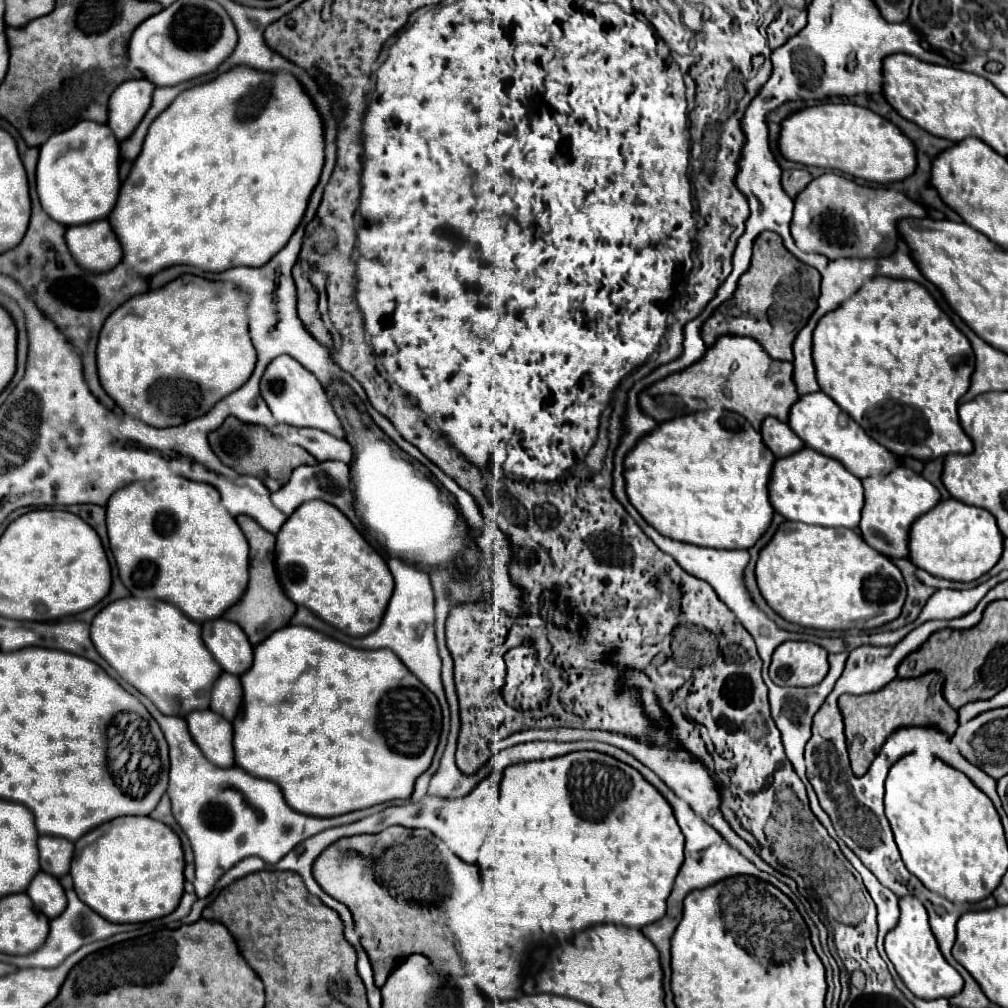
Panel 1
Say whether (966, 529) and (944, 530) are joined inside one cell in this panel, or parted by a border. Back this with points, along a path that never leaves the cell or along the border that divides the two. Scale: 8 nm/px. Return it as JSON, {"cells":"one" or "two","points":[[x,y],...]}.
{"cells":"one","points":[[955,529]]}

